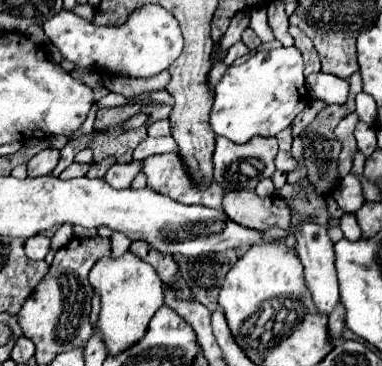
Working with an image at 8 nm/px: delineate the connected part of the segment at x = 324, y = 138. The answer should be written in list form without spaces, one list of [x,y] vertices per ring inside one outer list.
[[[353,72],[349,78],[351,84],[351,92],[349,98],[345,102],[345,106],[325,106],[315,120],[307,126],[305,134],[303,134],[303,146],[305,146],[305,166],[307,166],[307,180],[311,182],[311,186],[315,188],[317,194],[321,196],[329,196],[329,192],[335,188],[335,184],[339,184],[339,180],[333,180],[335,172],[337,172],[337,156],[341,152],[341,144],[335,140],[333,136],[333,128],[339,124],[339,120],[345,116],[345,112],[353,112],[355,110],[355,96],[363,90],[363,80],[359,72]]]

